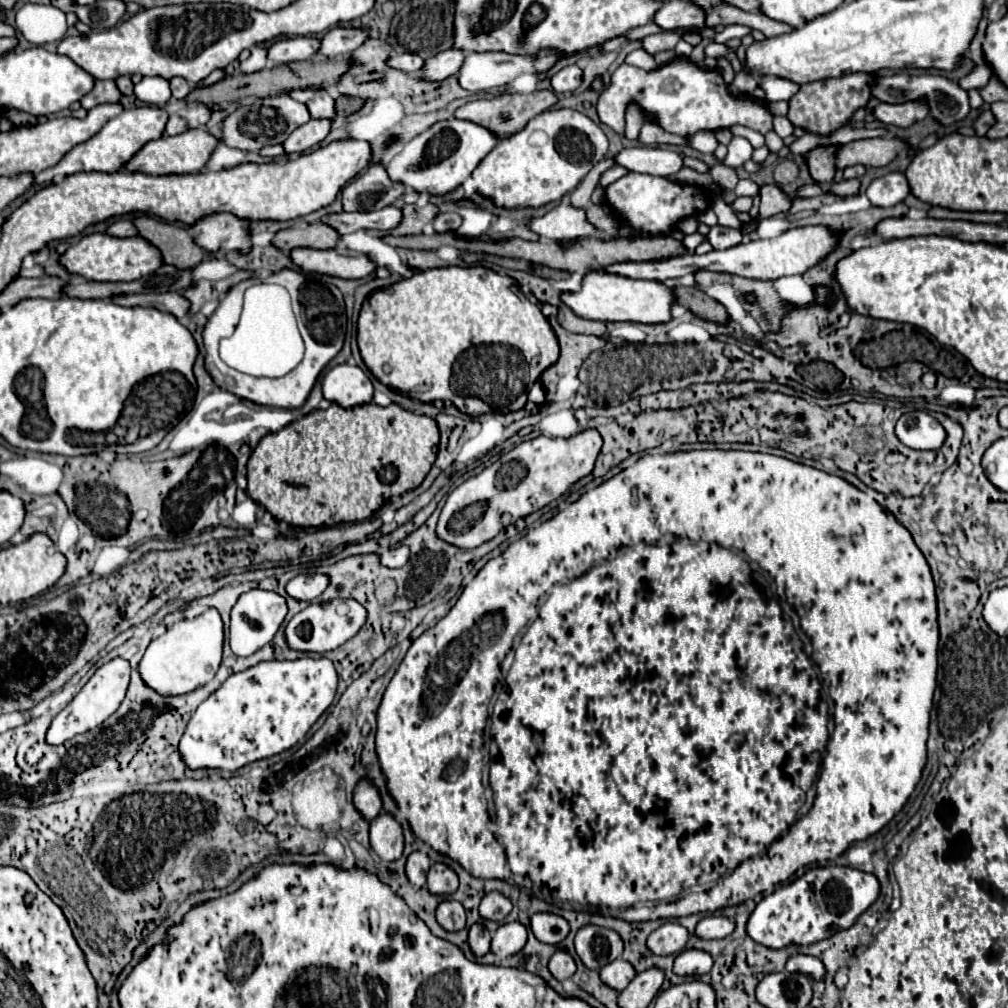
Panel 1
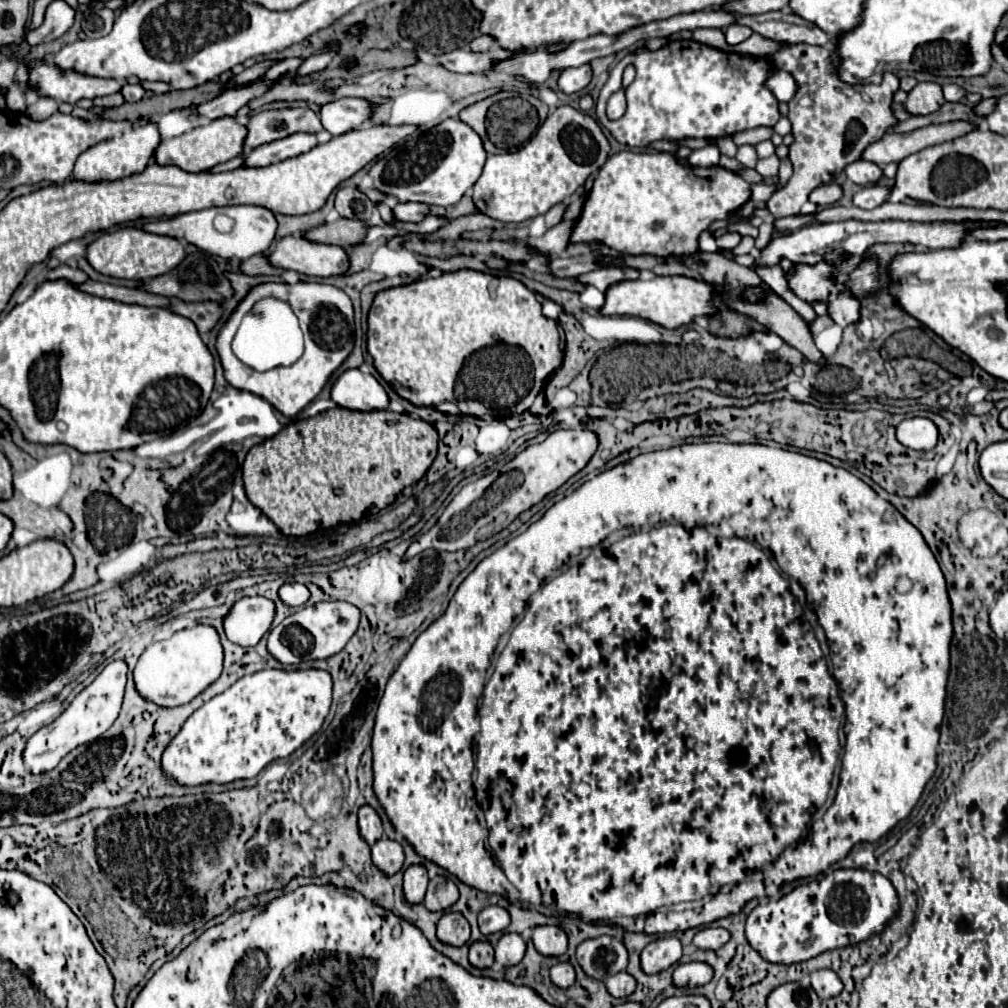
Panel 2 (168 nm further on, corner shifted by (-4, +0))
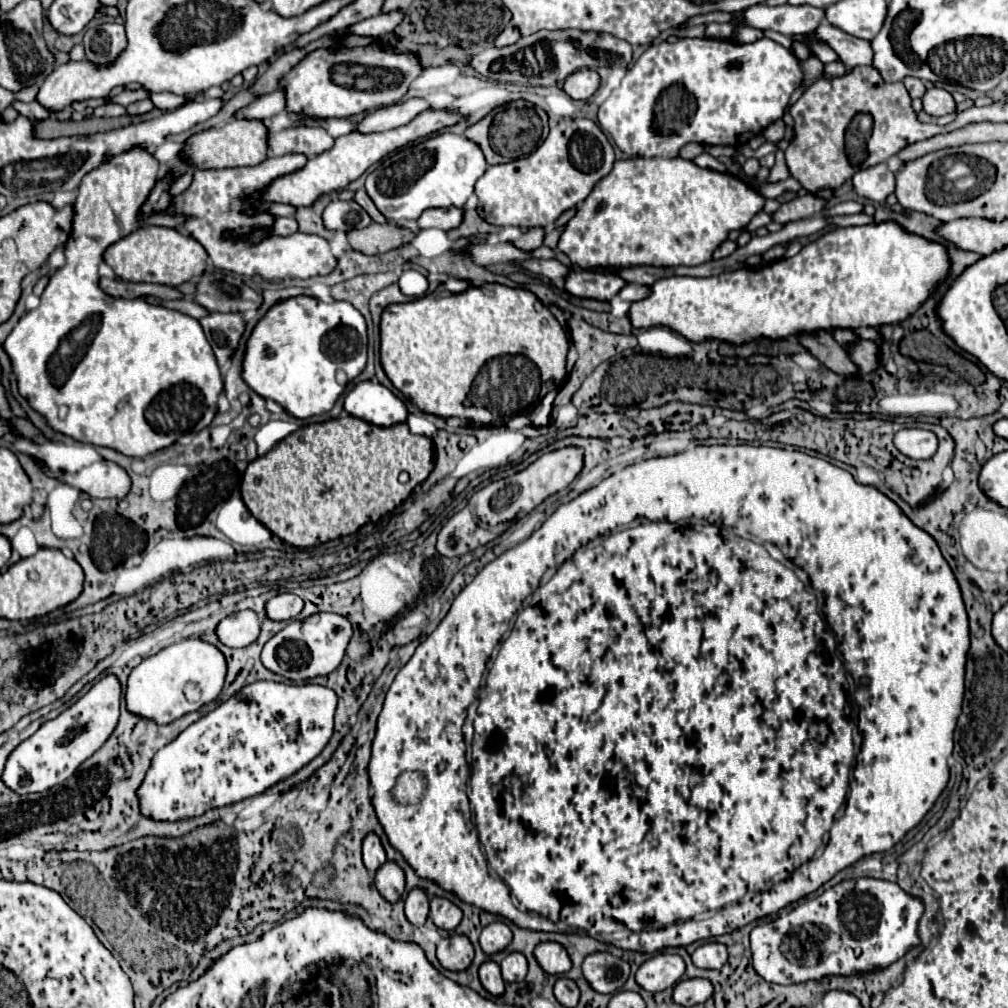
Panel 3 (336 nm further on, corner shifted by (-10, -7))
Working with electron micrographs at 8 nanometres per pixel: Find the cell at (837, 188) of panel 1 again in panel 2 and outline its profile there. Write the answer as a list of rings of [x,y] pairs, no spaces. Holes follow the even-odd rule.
[[[827,183],[827,185],[821,185],[817,187],[813,193],[811,193],[811,201],[817,203],[817,205],[835,205],[839,199],[843,197],[843,189],[837,185],[837,183]]]

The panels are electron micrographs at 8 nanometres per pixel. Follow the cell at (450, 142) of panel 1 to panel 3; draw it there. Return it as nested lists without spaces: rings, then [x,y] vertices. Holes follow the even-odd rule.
[[[443,132],[381,158],[367,174],[365,190],[387,220],[395,224],[417,222],[419,214],[427,208],[465,206],[485,168],[485,156],[475,142]]]

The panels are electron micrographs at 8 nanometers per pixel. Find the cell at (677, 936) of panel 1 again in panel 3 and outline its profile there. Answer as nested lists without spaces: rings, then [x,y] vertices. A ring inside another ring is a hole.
[[[657,954],[639,966],[635,980],[647,992],[661,992],[669,986],[675,986],[683,974],[685,974],[685,962],[681,956]]]

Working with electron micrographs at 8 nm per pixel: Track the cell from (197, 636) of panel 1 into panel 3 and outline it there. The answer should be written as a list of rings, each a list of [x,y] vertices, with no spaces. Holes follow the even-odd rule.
[[[199,638],[181,640],[155,656],[145,658],[131,670],[125,692],[127,710],[157,724],[171,724],[181,716],[199,710],[203,704],[213,702],[223,688],[225,672],[225,656],[215,646]]]

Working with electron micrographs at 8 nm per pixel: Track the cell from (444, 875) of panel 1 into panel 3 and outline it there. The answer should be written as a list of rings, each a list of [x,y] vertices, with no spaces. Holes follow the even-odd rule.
[[[431,898],[431,920],[441,930],[455,930],[461,922],[461,910],[447,898]]]

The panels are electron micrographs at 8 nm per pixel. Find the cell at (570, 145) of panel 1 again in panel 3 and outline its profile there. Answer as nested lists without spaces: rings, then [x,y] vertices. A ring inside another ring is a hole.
[[[561,120],[531,156],[485,170],[475,184],[475,194],[479,196],[477,212],[493,226],[545,228],[565,210],[583,202],[593,186],[611,172],[613,162],[613,146],[593,120]]]

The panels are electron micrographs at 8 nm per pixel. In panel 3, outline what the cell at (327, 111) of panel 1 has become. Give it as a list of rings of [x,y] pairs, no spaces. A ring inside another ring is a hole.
[[[409,98],[403,102],[397,102],[393,106],[379,108],[377,112],[365,116],[359,124],[355,124],[355,130],[359,132],[383,132],[391,128],[399,128],[407,122],[411,122],[417,114],[429,108],[429,102],[423,98]]]

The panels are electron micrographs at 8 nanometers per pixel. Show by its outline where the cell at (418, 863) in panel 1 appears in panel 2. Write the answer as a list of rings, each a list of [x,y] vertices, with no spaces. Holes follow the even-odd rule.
[[[413,865],[405,869],[405,877],[403,877],[403,891],[405,891],[405,899],[409,903],[421,903],[427,891],[427,869],[425,865]]]

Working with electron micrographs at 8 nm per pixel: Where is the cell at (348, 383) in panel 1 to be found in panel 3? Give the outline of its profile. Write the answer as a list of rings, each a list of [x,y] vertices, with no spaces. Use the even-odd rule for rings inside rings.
[[[377,380],[359,382],[345,398],[345,410],[375,426],[393,426],[407,420],[409,412],[401,398]]]

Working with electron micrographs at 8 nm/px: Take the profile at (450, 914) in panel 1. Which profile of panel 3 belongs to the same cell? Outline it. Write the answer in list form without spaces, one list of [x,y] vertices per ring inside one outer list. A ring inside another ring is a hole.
[[[447,936],[437,944],[437,960],[445,970],[467,970],[473,960],[473,946],[467,936]]]

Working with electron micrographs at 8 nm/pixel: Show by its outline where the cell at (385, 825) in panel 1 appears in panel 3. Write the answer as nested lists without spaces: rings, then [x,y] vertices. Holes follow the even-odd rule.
[[[385,862],[377,872],[375,872],[375,886],[379,894],[395,904],[401,900],[403,890],[405,890],[405,874],[395,862]]]

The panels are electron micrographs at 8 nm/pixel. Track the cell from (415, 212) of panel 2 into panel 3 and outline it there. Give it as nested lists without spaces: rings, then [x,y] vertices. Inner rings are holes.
[[[431,208],[421,214],[417,220],[419,228],[439,228],[439,230],[453,230],[459,228],[463,222],[463,208]]]

